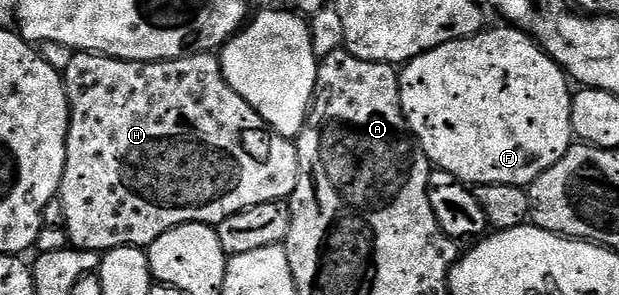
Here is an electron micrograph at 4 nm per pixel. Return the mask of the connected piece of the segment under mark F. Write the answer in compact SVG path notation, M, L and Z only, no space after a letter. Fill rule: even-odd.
M501 24L498 30L486 28L480 34L470 38L460 38L434 50L428 50L426 54L420 54L419 57L404 63L400 67L399 77L401 80L401 107L405 123L409 125L409 133L417 139L417 145L423 148L423 152L436 169L445 170L451 176L455 176L458 182L464 182L470 187L483 184L511 184L512 186L528 187L530 182L534 182L543 172L547 172L547 168L551 168L569 151L570 146L574 145L575 139L571 128L573 94L571 89L569 90L570 79L552 56L546 54L525 31L518 30L512 25Z

